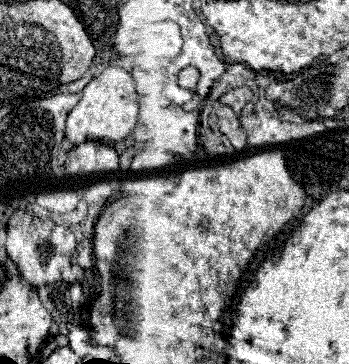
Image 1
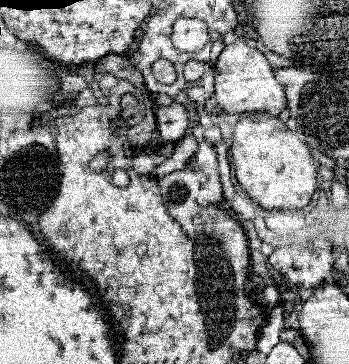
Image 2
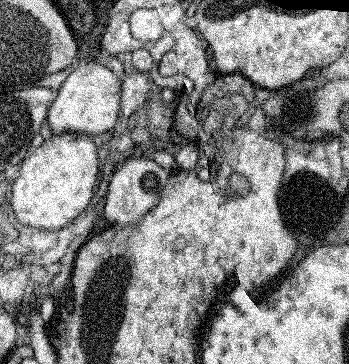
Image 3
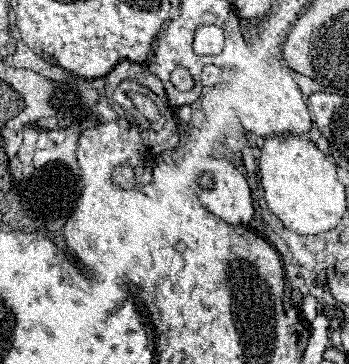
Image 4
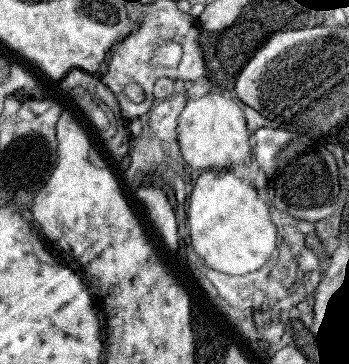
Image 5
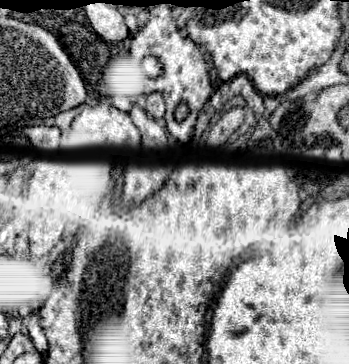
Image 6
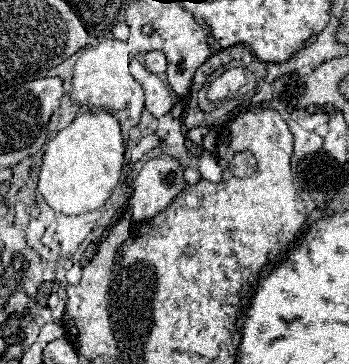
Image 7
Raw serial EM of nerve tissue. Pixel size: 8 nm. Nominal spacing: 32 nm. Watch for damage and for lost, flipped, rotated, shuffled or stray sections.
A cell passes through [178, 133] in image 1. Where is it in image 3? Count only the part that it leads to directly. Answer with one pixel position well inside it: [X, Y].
[159, 114]

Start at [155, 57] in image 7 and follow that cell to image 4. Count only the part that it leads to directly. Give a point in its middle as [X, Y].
[211, 75]

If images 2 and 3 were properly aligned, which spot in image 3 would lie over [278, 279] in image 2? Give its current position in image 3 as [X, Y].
[41, 297]

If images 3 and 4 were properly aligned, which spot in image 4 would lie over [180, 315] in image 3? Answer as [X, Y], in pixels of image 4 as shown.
[175, 316]

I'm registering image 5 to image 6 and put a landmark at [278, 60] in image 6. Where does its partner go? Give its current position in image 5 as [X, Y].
[41, 51]

